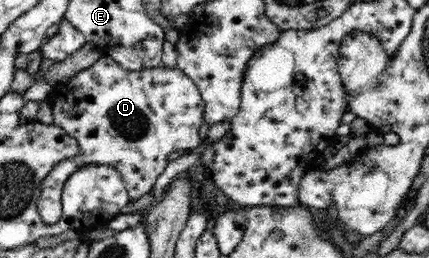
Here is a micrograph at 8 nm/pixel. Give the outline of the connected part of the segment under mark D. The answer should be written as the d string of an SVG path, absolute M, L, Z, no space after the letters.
M101 54L93 65L82 69L72 78L55 84L48 93L48 103L54 116L54 124L77 140L79 151L64 163L53 166L43 178L37 209L40 219L53 225L62 214L62 189L68 177L81 166L105 164L115 169L121 177L124 193L130 201L149 193L163 173L169 154L178 149L194 150L202 139L199 127L204 122L205 102L195 82L179 68L154 67L129 71L109 56Z

